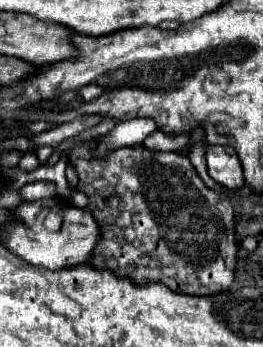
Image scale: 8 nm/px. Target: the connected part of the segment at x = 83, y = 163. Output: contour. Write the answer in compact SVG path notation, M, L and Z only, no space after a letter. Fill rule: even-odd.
M96 141L78 143L70 153L70 161L78 173L78 191L88 195L88 211L100 227L100 241L88 261L92 267L104 267L118 277L130 277L134 283L158 281L176 293L214 295L226 291L234 281L236 269L236 235L234 209L226 195L222 201L204 185L188 157L178 153L152 153L142 145L124 147L106 159L92 159Z

